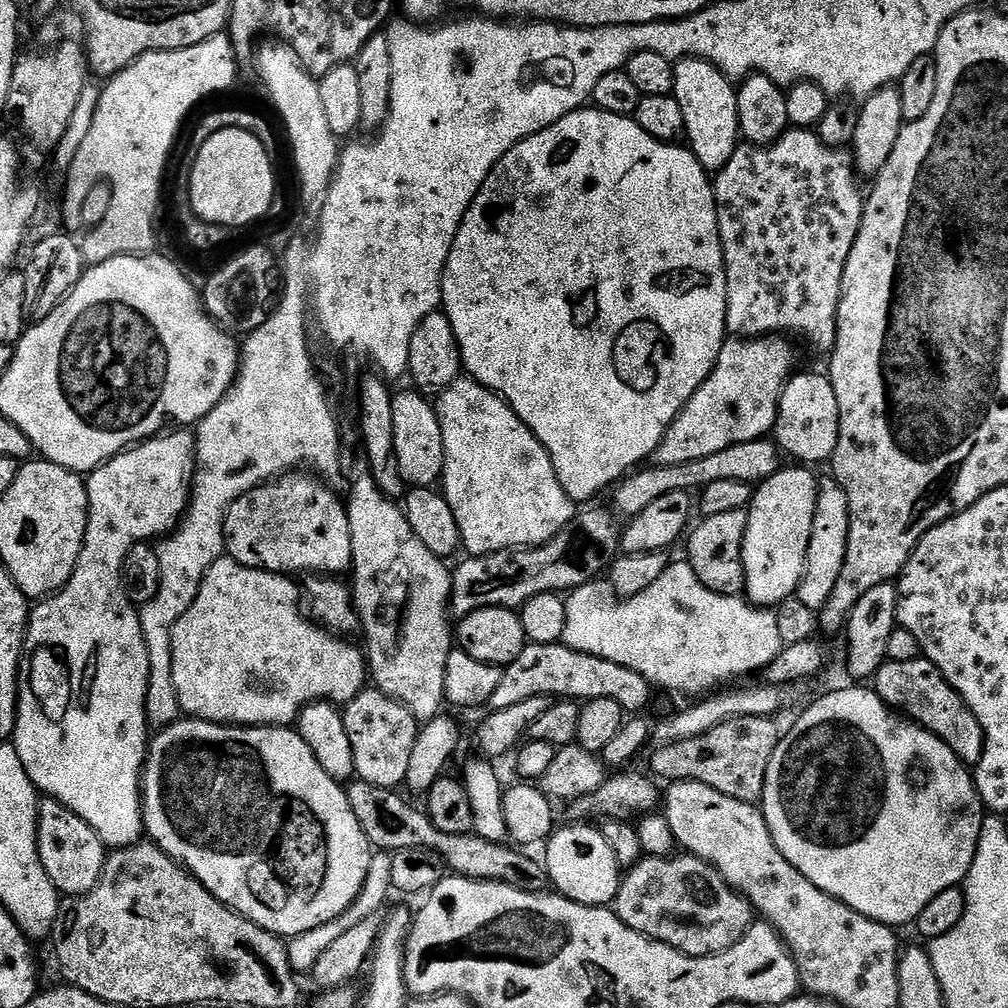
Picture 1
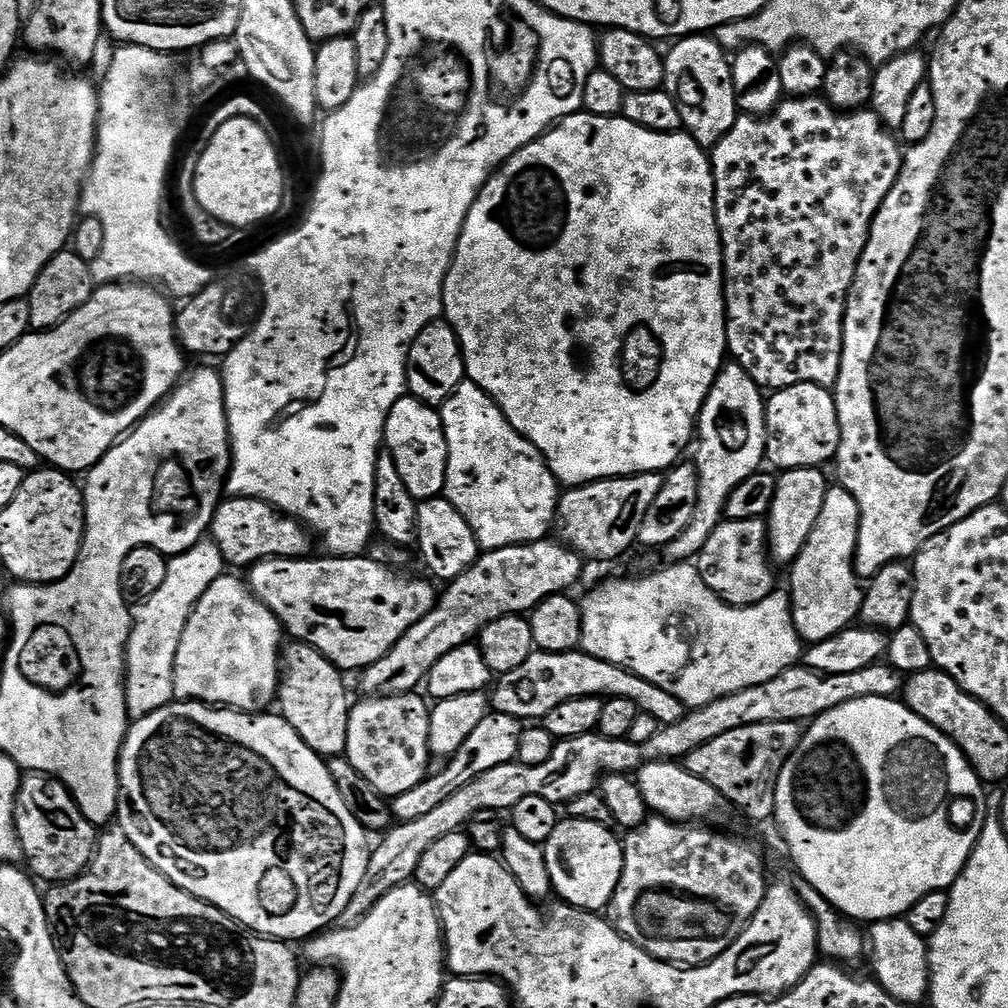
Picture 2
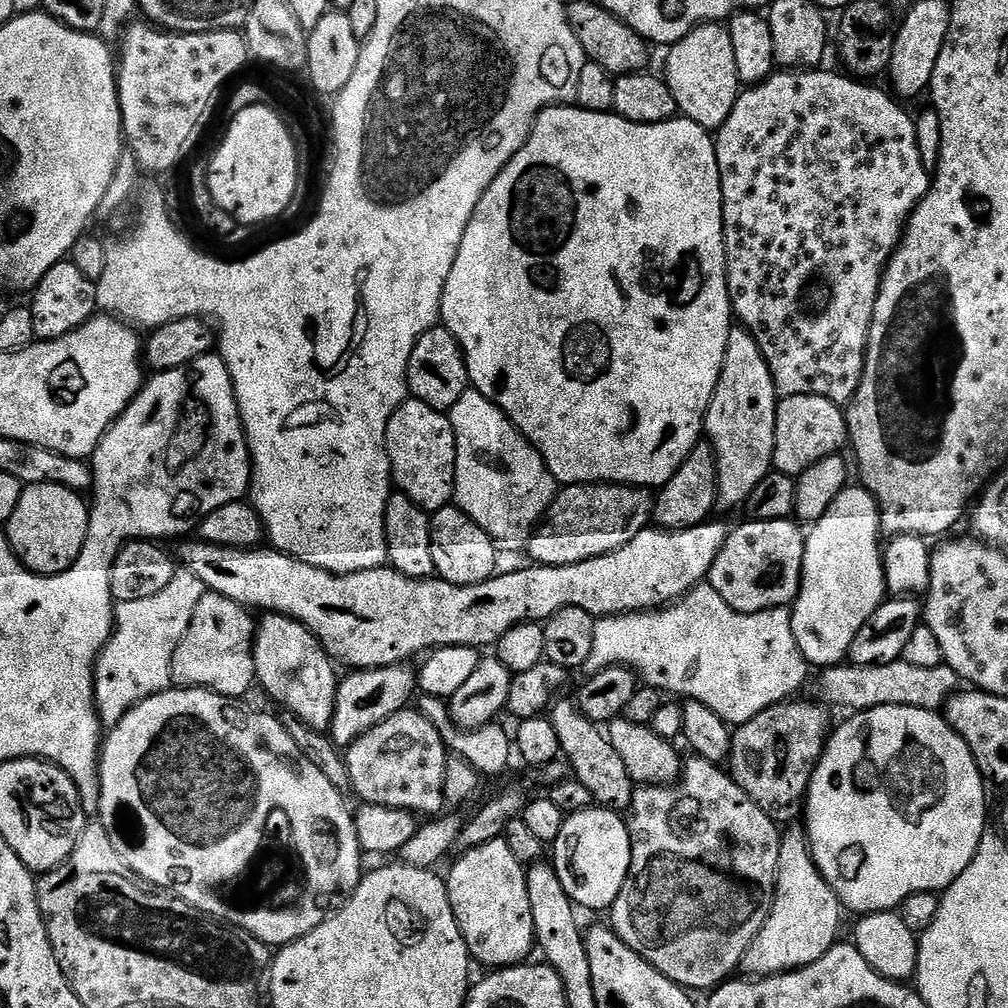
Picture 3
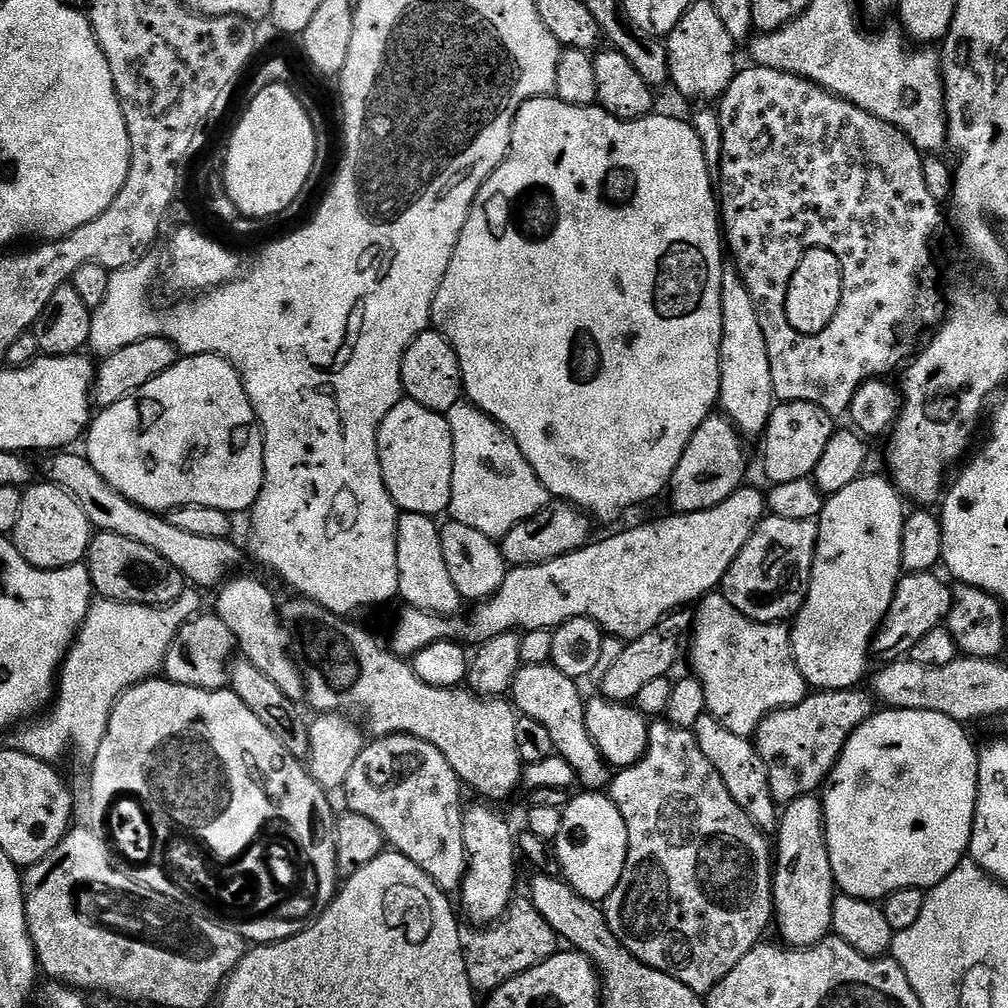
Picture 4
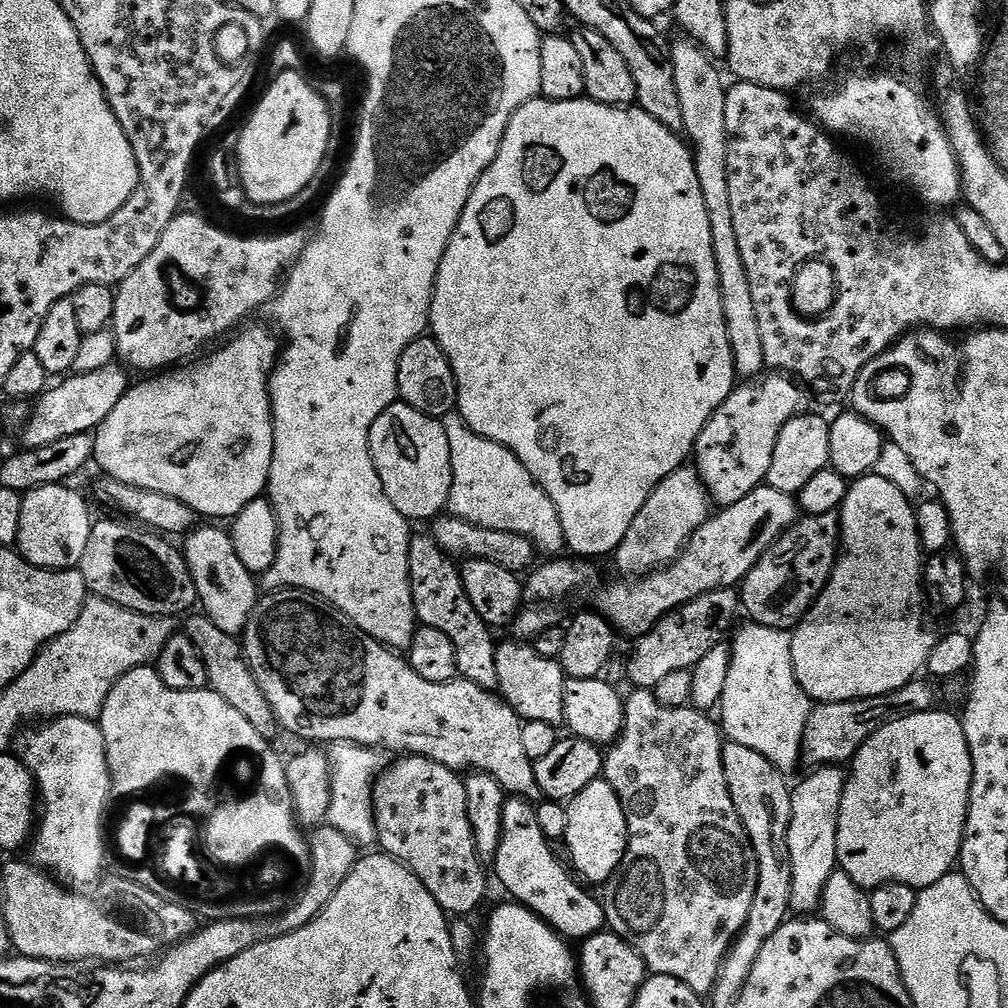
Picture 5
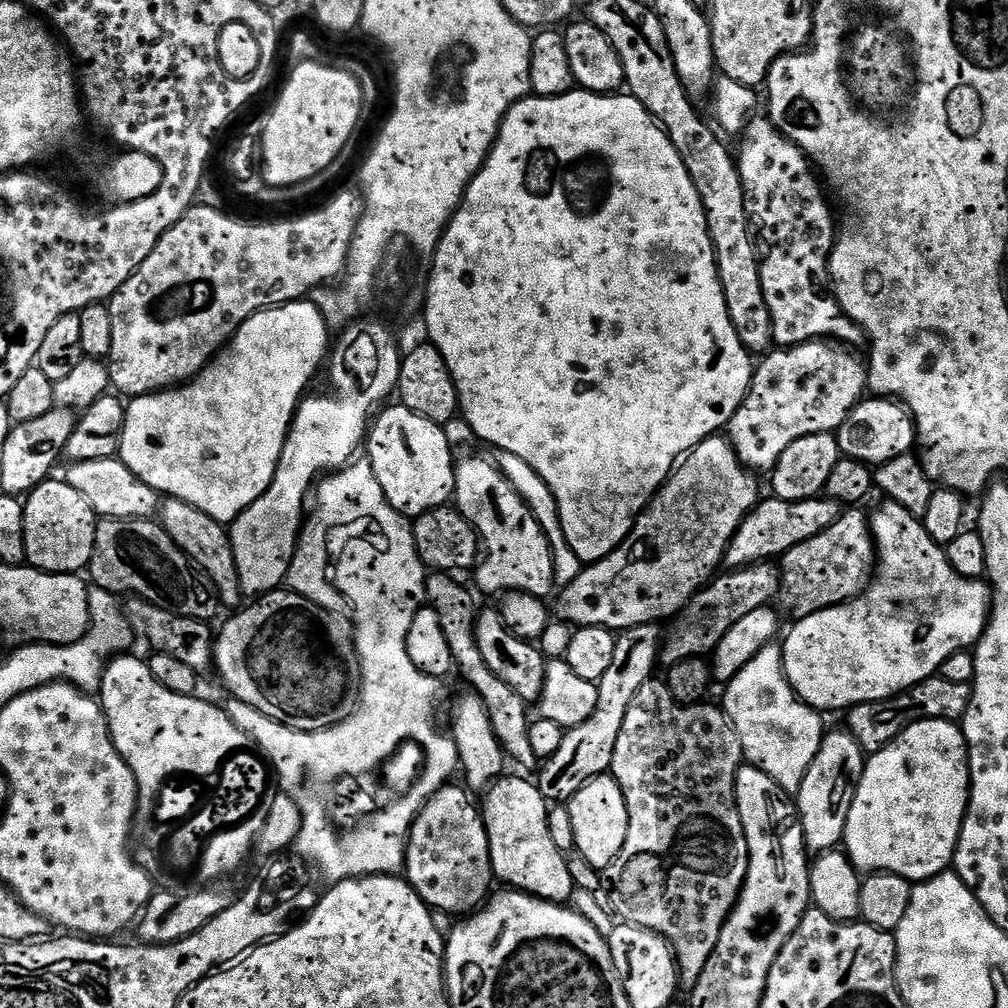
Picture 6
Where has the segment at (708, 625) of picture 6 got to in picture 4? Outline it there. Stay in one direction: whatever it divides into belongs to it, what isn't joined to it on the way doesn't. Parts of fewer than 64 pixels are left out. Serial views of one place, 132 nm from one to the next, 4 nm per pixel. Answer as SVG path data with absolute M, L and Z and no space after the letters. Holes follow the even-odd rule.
M681 610L673 612L654 630L646 630L642 638L627 641L624 648L612 660L608 669L603 669L604 677L600 680L600 688L603 699L613 700L616 704L632 704L638 698L638 694L654 678L662 678L669 675L680 656L680 647L687 645L690 640L690 633L694 627L694 616L691 611Z

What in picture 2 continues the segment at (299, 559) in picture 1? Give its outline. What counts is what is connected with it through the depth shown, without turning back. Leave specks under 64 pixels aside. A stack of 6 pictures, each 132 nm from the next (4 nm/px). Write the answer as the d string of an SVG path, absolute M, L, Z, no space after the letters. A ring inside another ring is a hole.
M243 496L221 499L212 519L210 540L211 536L221 558L241 570L257 564L260 560L294 560L307 557L311 553L308 551L312 548L311 538L313 539L309 529L293 516L284 515L265 500L253 500Z

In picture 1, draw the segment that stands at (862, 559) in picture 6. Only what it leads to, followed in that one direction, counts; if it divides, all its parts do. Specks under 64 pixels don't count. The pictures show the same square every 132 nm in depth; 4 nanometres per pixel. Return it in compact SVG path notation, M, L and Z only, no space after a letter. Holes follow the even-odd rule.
M730 510L727 514L703 517L696 529L691 529L688 540L686 562L698 574L698 578L709 588L723 596L738 596L744 592L744 563L742 546L746 534L748 514L745 510Z

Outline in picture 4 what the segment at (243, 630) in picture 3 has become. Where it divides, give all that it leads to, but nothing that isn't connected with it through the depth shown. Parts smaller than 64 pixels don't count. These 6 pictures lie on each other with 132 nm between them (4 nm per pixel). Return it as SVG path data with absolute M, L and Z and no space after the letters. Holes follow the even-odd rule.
M215 614L204 615L197 615L184 625L172 649L166 654L163 675L175 684L184 684L188 688L205 688L214 692L227 685L230 661L234 656L234 641L230 626L226 626L224 620Z

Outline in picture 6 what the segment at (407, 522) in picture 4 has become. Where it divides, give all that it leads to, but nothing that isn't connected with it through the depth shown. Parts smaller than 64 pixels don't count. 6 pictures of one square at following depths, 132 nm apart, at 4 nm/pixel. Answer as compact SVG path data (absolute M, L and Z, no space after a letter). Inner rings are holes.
M432 574L426 580L426 600L427 603L438 614L438 622L442 622L442 630L446 634L446 642L450 642L450 654L455 671L464 675L467 687L482 698L486 706L486 714L490 714L490 726L498 738L498 742L504 748L505 757L509 761L517 760L524 768L535 769L538 761L530 743L528 726L530 715L528 716L529 705L490 666L486 666L486 658L482 658L482 650L478 650L476 641L476 616L472 612L472 600L468 597L468 592L459 584L459 579L448 574Z

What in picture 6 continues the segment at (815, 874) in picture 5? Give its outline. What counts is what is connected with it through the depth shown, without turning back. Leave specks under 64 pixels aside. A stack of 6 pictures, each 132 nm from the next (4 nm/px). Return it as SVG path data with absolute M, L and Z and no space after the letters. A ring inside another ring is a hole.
M825 731L824 740L818 746L818 754L814 754L814 762L810 762L810 770L806 770L806 778L802 778L802 786L794 794L794 803L804 831L804 843L809 853L831 852L843 841L846 818L864 773L865 759L864 749L851 732Z

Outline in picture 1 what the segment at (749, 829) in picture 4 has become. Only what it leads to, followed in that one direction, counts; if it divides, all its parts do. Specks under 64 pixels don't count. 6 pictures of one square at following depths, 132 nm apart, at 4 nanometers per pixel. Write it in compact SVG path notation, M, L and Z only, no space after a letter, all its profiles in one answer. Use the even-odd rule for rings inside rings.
M673 854L671 856L644 856L640 861L633 867L627 869L623 873L620 881L620 888L616 892L616 898L614 901L614 911L616 917L619 918L623 924L630 926L630 930L637 932L639 936L649 936L652 940L662 942L666 946L676 948L680 952L684 952L688 956L712 956L715 952L724 952L730 946L734 946L738 943L745 934L748 933L749 928L754 923L754 909L749 904L746 897L740 895L739 892L735 892L732 887L727 884L722 878L722 874L712 864L708 864L702 858L691 854Z

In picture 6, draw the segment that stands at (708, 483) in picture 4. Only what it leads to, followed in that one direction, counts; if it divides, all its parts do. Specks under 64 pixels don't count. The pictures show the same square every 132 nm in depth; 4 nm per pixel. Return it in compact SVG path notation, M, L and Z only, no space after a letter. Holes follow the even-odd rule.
M811 340L808 344L796 344L793 348L777 347L761 359L765 359L761 364L759 361L755 365L752 385L748 387L744 404L736 411L734 418L730 418L726 429L726 439L745 468L756 474L767 473L775 468L778 458L782 458L782 450L786 450L790 442L798 442L798 438L806 438L810 434L835 433L839 430L868 387L865 361L861 357L859 360L852 352L855 351L844 346L833 346L824 340Z

